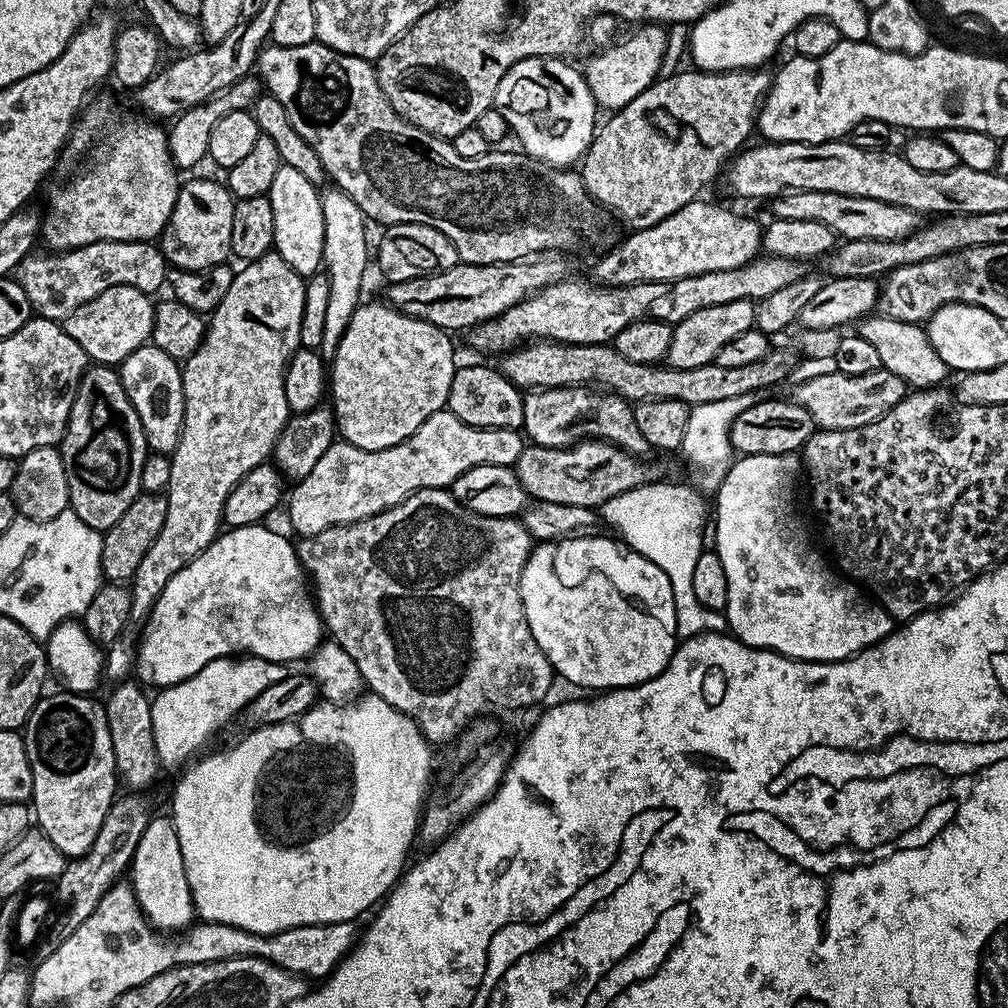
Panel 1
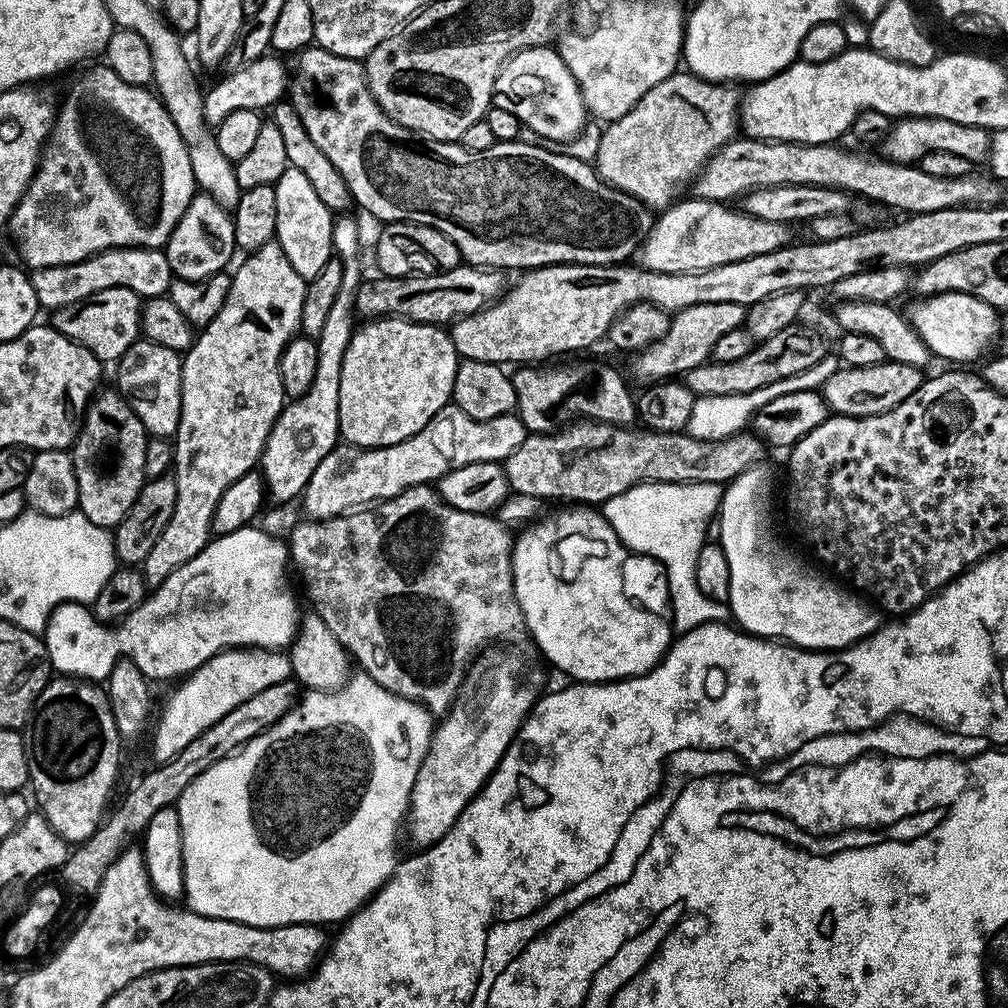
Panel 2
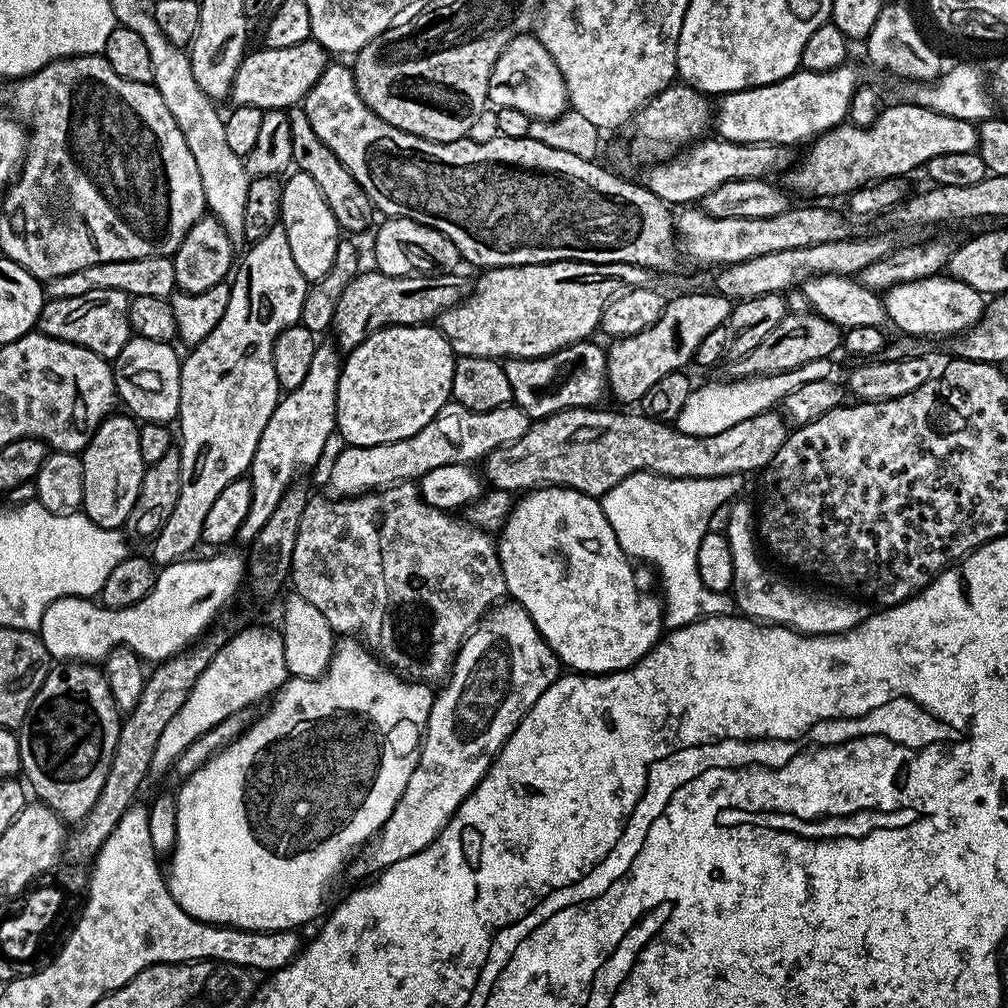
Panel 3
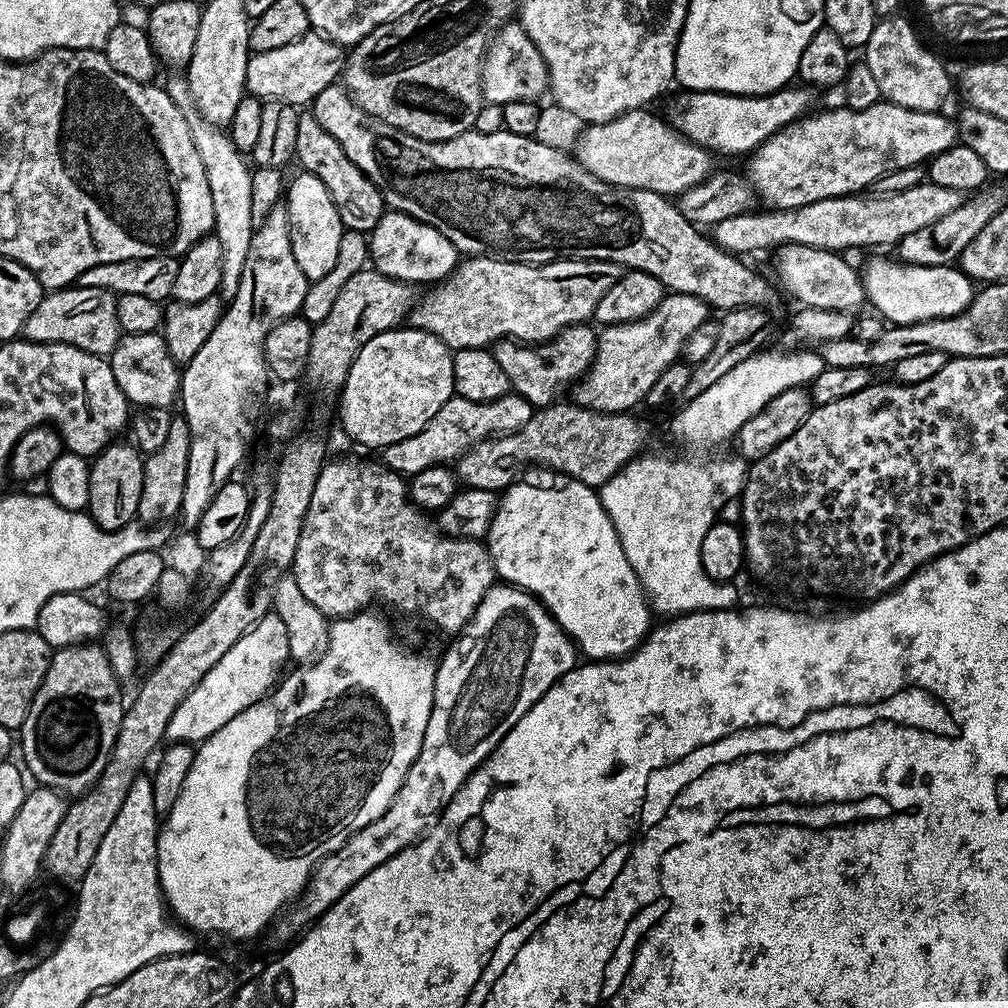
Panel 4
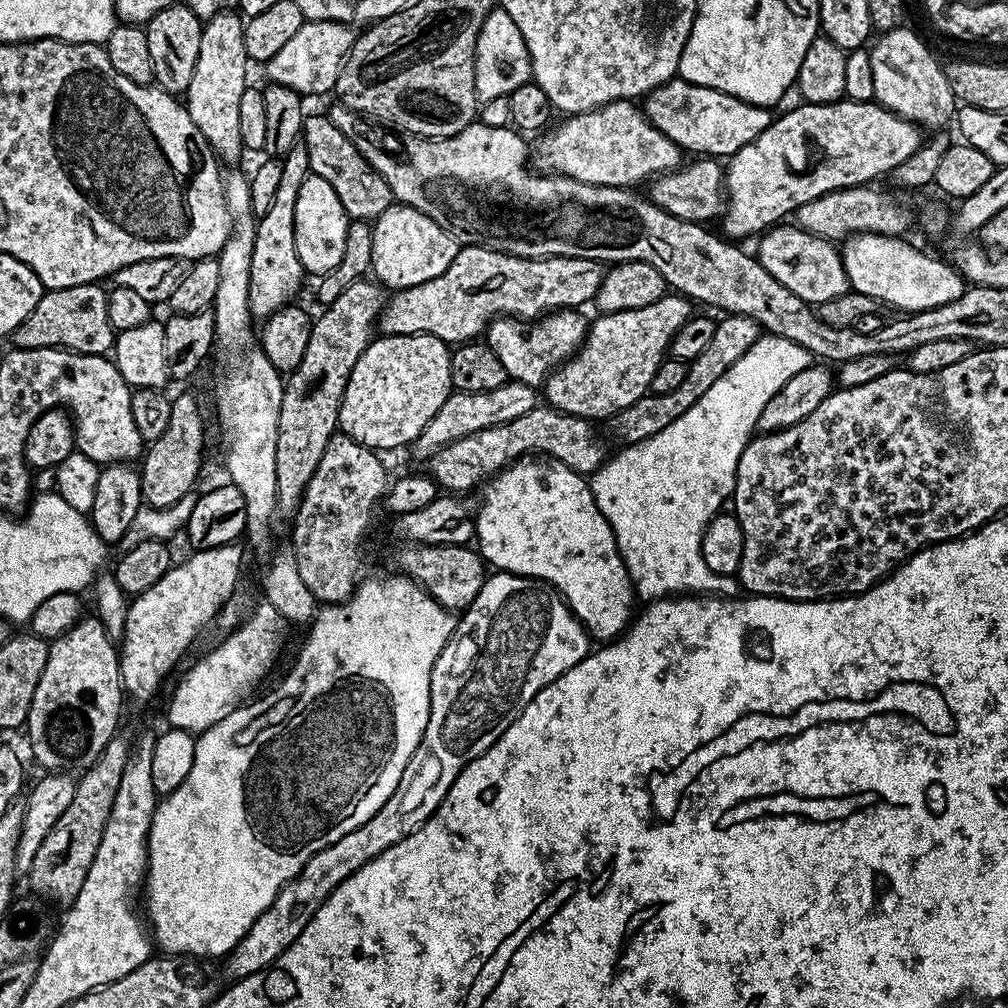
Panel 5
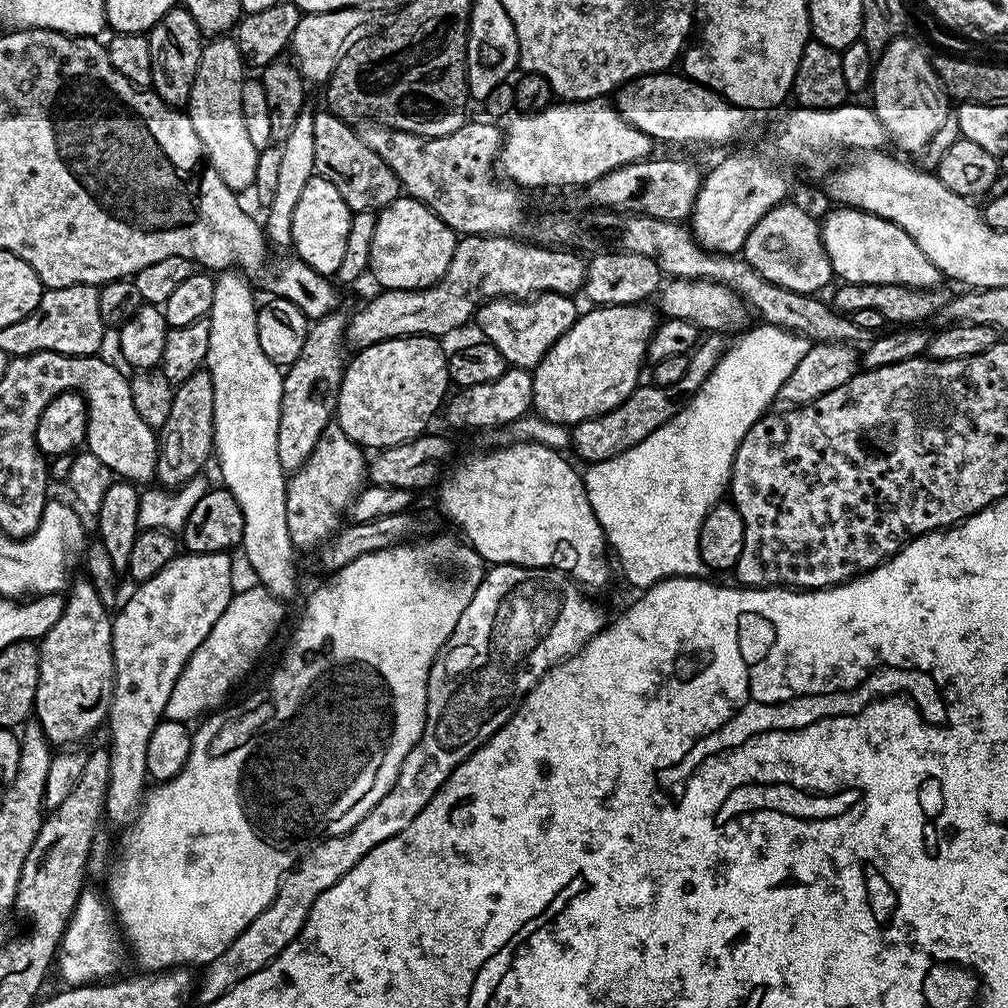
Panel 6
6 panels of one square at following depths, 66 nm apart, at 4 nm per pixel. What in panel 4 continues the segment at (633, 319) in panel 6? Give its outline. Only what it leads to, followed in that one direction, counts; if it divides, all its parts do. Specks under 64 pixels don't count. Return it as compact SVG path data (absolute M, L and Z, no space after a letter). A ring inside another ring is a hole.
M674 292L665 295L664 301L640 320L607 325L596 341L596 359L575 381L571 399L579 408L595 412L631 413L635 404L644 404L646 394L650 394L650 386L654 386L662 370L681 359L690 334L709 319L710 309L703 300Z

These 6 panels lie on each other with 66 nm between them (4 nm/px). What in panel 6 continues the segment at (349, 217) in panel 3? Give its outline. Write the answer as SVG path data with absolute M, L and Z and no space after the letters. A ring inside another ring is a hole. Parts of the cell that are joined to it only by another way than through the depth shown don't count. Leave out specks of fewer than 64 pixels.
M331 110L317 111L314 115L314 166L316 175L326 178L338 194L342 194L342 202L353 213L379 213L390 202L400 199L402 189L400 180L390 170L375 147L372 148L355 132L353 125L341 120Z

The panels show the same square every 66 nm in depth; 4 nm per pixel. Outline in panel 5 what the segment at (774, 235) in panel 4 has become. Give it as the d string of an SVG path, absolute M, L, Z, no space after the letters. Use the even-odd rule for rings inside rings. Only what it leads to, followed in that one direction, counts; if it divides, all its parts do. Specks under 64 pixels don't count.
M861 186L843 188L830 194L822 194L822 198L814 198L806 206L794 213L794 220L799 227L806 229L823 240L843 242L850 236L861 232L876 232L880 236L905 235L908 228L908 212L896 200L891 200L882 192L875 192L875 187Z

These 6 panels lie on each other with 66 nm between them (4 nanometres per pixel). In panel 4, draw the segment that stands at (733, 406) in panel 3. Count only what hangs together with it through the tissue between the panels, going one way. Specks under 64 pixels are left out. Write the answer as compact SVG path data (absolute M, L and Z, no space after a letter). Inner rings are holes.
M761 350L755 356L738 362L722 382L714 382L706 394L698 394L695 402L688 402L672 420L672 432L684 444L692 448L712 448L723 440L731 441L736 435L737 422L754 418L766 402L791 388L811 385L818 374L826 367L819 351L816 350ZM720 412L728 424L720 424ZM736 420L736 421L735 421ZM733 423L733 424L732 424Z

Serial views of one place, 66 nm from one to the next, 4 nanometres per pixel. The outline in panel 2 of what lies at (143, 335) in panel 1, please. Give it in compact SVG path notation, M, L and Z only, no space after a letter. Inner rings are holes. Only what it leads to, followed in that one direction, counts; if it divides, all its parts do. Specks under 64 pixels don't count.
M114 286L110 290L98 290L90 294L90 298L70 302L70 306L62 306L51 313L51 327L82 345L90 354L94 354L101 362L119 362L130 350L130 346L141 339L140 305L142 297L134 290Z

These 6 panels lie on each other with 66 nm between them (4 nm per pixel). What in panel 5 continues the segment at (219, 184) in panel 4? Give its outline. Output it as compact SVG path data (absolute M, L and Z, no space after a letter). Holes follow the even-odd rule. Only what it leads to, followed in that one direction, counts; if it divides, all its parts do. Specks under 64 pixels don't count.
M232 172L223 177L224 181L224 197L226 198L226 206L228 207L228 213L231 214L232 216L232 232L228 236L228 240L224 243L224 248L219 254L218 257L218 294L216 295L216 301L212 303L211 310L212 313L214 314L214 322L216 323L216 342L214 345L215 351L218 353L220 352L220 381L217 382L216 384L216 416L218 419L220 419L220 428L222 431L224 431L224 444L226 447L228 447L228 476L227 479L232 483L234 486L238 486L238 490L242 490L242 498L246 498L246 518L248 519L248 527L246 529L246 540L249 540L250 543L253 544L254 547L260 548L263 546L264 543L267 542L268 539L271 538L272 536L272 516L275 517L277 515L277 510L276 510L276 479L274 478L274 450L276 449L276 443L278 442L278 414L282 410L282 394L284 393L284 385L285 381L282 379L281 373L276 371L276 368L271 364L271 362L266 358L266 354L264 353L263 348L260 347L257 337L254 335L254 328L252 332L252 324L254 325L254 317L252 315L252 311L250 310L250 258L254 254L254 234L256 233L256 222L257 222L257 217L252 215L252 207L250 206L250 186L248 185L249 182L249 177L247 175L244 176L240 172Z

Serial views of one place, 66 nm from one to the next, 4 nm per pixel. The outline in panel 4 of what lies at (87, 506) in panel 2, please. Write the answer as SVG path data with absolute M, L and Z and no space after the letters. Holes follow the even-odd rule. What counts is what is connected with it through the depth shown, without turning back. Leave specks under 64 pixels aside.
M120 443L109 444L90 464L90 498L86 511L98 527L108 532L133 523L142 498L144 456L131 443Z

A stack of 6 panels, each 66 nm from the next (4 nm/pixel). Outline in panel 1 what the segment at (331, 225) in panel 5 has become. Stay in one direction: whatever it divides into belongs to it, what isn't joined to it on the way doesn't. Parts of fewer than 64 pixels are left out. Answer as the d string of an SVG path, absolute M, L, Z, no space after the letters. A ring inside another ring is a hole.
M281 167L274 177L274 186L267 194L270 206L274 206L274 251L305 278L321 271L324 262L324 235L326 226L322 222L321 193L317 185L306 182L298 170Z

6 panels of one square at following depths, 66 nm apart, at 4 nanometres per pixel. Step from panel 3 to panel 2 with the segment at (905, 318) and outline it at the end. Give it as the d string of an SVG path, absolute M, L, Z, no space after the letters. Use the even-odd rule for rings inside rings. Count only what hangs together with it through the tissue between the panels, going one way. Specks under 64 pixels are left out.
M943 292L937 296L920 298L912 309L907 309L906 316L917 334L926 342L933 357L941 356L944 360L957 360L957 365L964 366L967 360L976 360L988 347L997 343L1000 334L1001 317L997 309L986 302L961 292Z

